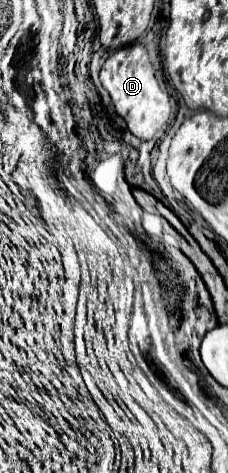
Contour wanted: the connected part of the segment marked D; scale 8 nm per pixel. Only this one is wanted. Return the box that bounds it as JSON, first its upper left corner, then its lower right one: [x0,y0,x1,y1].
[101,43,171,139]

